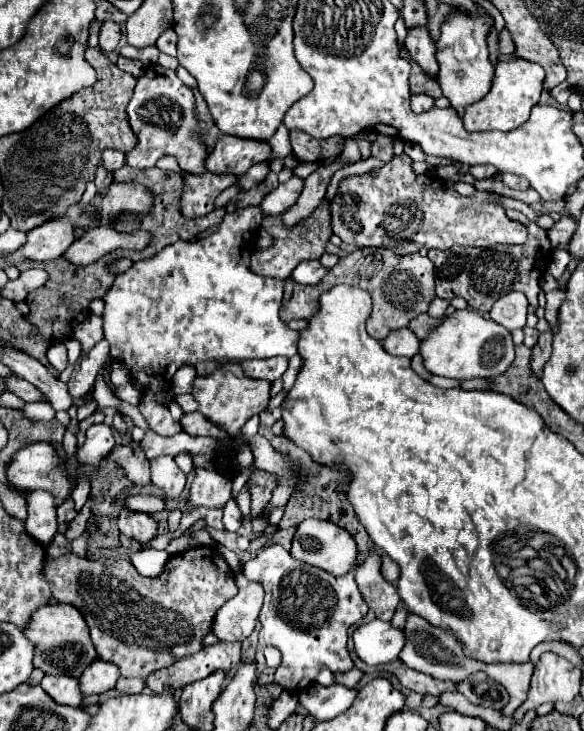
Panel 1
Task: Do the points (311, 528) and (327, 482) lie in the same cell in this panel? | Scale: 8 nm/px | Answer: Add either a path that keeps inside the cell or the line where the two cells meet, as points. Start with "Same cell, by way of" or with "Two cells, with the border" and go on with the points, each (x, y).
Two cells, with the border (297, 527), (302, 521), (309, 518), (331, 521), (334, 525), (339, 525), (342, 529), (345, 529), (354, 538), (359, 555)

